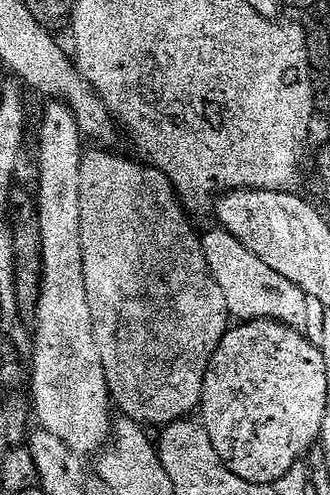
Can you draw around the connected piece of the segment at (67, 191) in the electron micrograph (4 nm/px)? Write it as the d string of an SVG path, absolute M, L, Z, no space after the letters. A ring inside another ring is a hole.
M60 99L49 100L47 104L40 117L38 132L38 147L45 159L34 189L41 223L41 273L40 295L34 302L36 338L32 341L30 391L32 387L32 405L43 432L62 439L62 443L77 455L95 454L110 437L110 398L102 363L96 360L96 345L92 342L80 283L78 241L74 236L80 215L78 175L82 126L71 105ZM59 168L70 169L69 177L58 175Z

